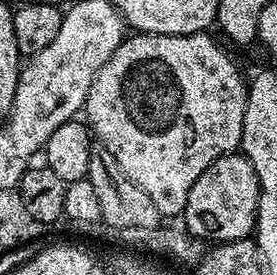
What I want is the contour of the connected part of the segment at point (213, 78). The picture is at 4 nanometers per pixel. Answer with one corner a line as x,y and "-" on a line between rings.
196,32
190,36
133,34
121,41
119,50
115,50
115,54
111,54
109,61
105,63
91,82
89,93
85,99
83,116
92,135
100,144
107,146
107,150
111,150
115,162
119,162
123,174
127,174
127,178
131,178
131,182
135,182
135,186
139,186
139,190
144,190
151,197
151,202
155,202
155,210
159,210
162,218
180,217
187,206
187,194
191,194
191,186
195,186
195,178
199,178
199,174
203,174
203,170
207,170
207,166
211,166
211,162
215,162
221,156
236,153
240,149
241,135
243,134
243,114
248,97
247,80
241,77
236,62
209,37
209,34
205,32

